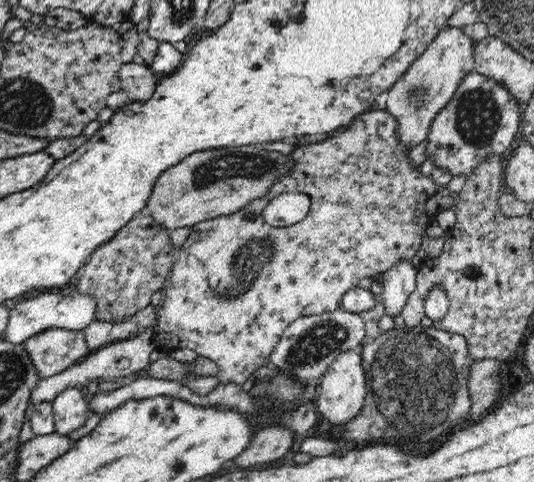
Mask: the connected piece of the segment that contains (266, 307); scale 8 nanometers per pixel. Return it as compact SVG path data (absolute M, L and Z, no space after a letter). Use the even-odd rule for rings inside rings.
M373 107L371 110L359 114L352 124L331 135L327 140L312 145L304 145L292 151L289 156L291 156L291 162L293 162L293 169L289 173L282 175L279 181L274 181L269 191L263 197L249 202L243 209L237 210L232 214L224 214L218 216L218 218L214 217L207 221L198 222L198 224L191 227L188 238L179 248L179 253L172 266L169 279L162 289L164 298L162 304L158 307L157 320L154 322L154 344L167 351L182 347L190 348L198 355L210 358L218 363L217 378L220 383L234 382L243 384L253 370L270 362L274 347L278 344L282 333L291 322L300 317L319 315L341 308L342 295L347 290L356 287L359 280L381 276L386 270L390 270L398 259L410 260L420 250L422 236L425 234L425 230L430 222L435 220L434 218L438 212L453 210L453 204L459 193L454 198L447 189L447 185L437 185L432 180L431 174L428 176L421 174L418 170L418 165L411 165L407 158L409 150L409 148L405 148L398 141L398 120L388 111L381 111ZM284 193L307 194L311 200L311 207L304 220L290 226L276 228L270 226L263 219L262 211L275 196L280 196L280 194Z

